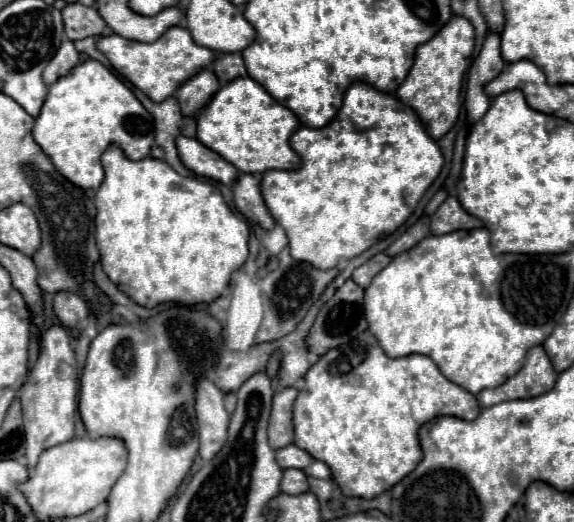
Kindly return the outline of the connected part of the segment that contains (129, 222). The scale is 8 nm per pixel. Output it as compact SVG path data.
M112 145L102 155L102 167L106 177L94 197L98 211L94 225L102 271L108 279L146 309L154 309L162 303L208 305L216 301L230 283L232 273L248 259L248 223L232 213L214 185L198 177L182 177L164 161L152 157L130 161Z

